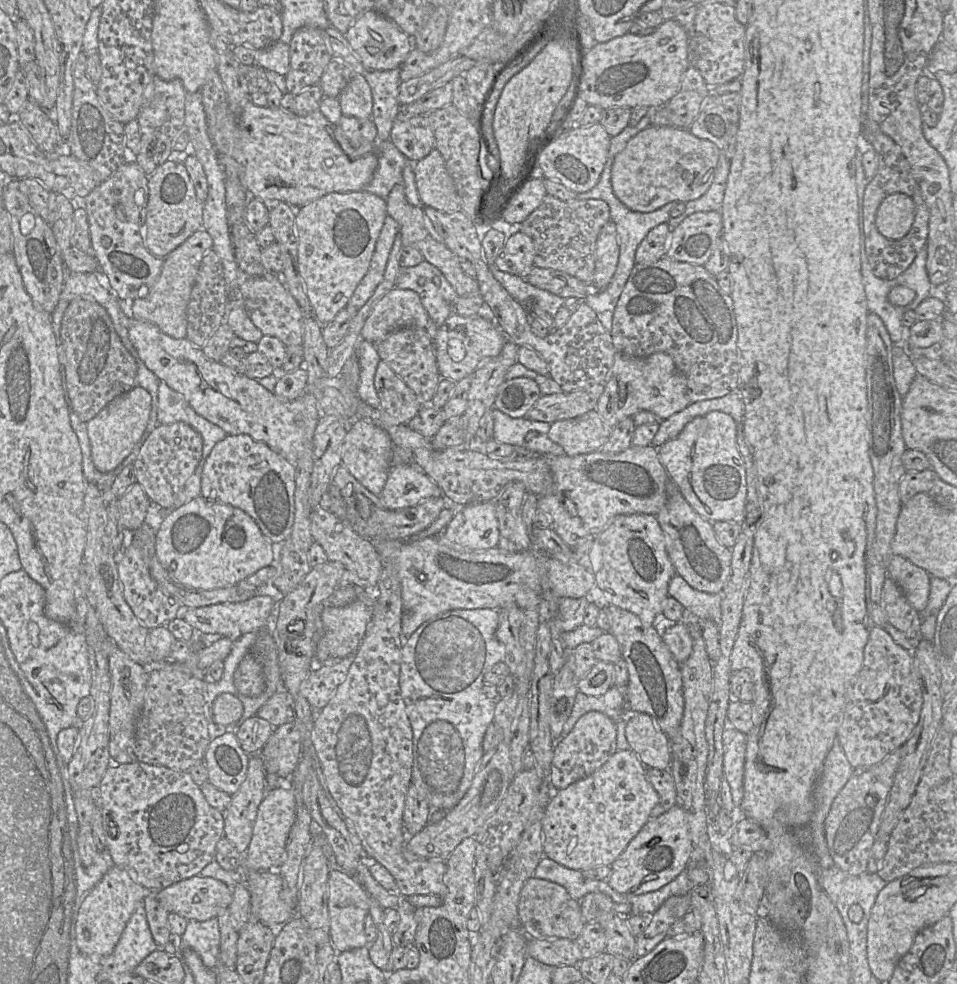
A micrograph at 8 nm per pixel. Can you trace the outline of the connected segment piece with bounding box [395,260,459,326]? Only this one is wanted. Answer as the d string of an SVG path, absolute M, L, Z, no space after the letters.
M425 260L413 267L400 267L395 288L416 292L429 320L437 326L455 312L459 298L441 271Z

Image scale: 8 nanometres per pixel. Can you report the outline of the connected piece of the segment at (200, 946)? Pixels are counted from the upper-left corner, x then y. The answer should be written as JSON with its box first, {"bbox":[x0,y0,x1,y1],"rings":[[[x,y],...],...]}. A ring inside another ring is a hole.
{"bbox":[174,918,220,968],"rings":[[[216,918],[189,920],[185,932],[174,941],[179,953],[185,948],[194,950],[208,968],[220,963],[220,932]]]}

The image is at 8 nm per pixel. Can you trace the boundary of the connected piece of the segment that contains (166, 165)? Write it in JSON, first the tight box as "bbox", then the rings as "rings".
{"bbox":[144,161,203,258],"rings":[[[166,161],[148,176],[148,195],[145,202],[146,219],[144,222],[144,244],[147,250],[157,258],[165,258],[181,245],[194,232],[202,229],[203,207],[195,193],[193,183],[182,163]]]}

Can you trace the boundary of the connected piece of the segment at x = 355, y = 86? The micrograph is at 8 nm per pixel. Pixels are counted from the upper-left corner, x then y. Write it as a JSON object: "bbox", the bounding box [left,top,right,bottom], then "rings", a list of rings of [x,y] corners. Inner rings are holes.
{"bbox":[339,74,373,119],"rings":[[[353,74],[346,88],[339,96],[344,116],[358,119],[372,119],[373,97],[370,85],[362,74]]]}

